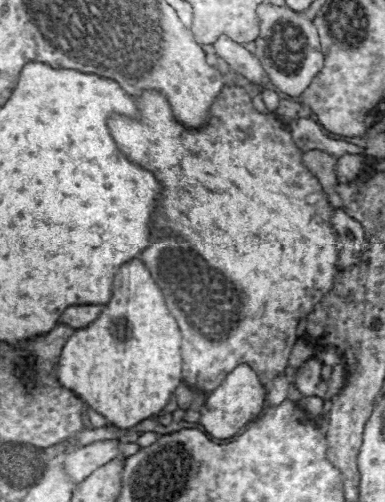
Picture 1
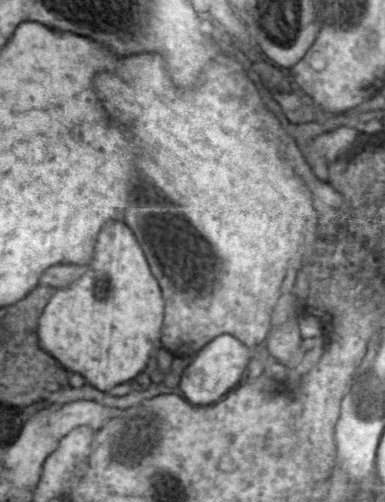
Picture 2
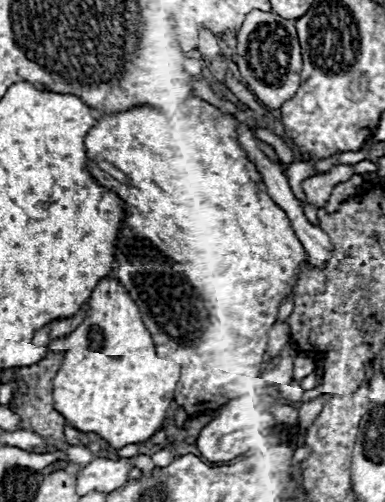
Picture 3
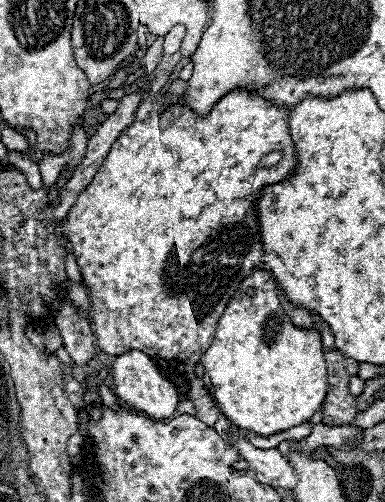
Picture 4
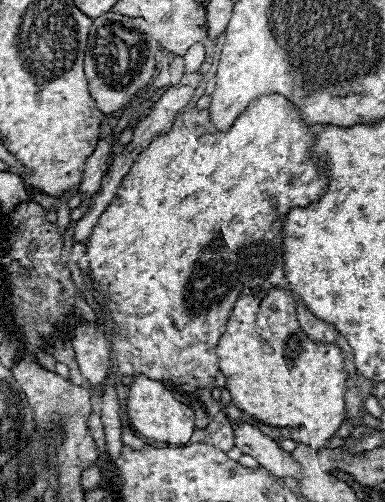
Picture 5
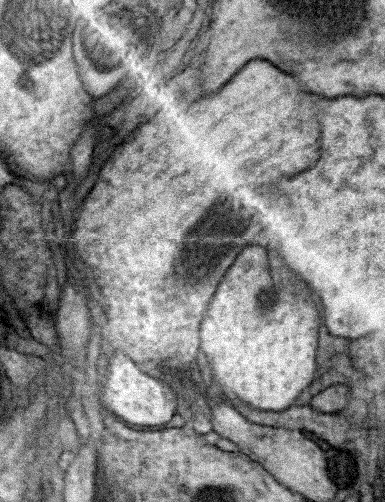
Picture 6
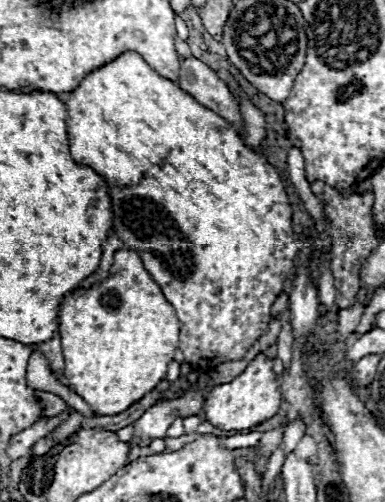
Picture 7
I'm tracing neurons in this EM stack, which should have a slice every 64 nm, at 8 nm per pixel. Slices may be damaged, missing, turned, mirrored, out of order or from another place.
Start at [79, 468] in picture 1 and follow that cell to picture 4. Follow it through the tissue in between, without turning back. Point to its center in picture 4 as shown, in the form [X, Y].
[273, 469]

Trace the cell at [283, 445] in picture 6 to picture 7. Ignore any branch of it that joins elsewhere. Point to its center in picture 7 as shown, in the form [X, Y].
[97, 454]

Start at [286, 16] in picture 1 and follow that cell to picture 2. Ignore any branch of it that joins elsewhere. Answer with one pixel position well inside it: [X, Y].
[282, 19]

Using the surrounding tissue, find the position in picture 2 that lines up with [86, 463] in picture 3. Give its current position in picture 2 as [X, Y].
[70, 402]

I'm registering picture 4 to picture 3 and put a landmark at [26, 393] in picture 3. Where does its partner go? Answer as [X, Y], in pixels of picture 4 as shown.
[357, 389]

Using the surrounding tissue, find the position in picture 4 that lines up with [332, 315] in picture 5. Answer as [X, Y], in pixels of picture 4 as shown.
[313, 293]

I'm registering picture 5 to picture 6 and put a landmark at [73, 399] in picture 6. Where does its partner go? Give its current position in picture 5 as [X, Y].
[92, 417]

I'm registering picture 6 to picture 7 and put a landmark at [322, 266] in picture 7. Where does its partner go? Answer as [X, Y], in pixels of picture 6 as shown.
[57, 261]

